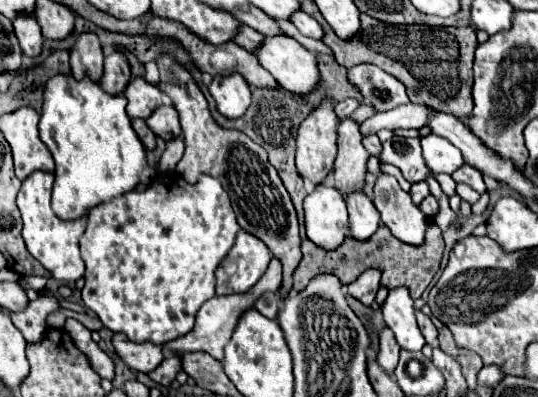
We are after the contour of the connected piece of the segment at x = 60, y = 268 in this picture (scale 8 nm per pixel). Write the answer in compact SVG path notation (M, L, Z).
M34 172L30 174L18 192L18 208L22 212L24 230L22 238L26 242L28 252L50 272L52 278L60 282L76 282L84 276L84 262L80 256L78 240L84 234L86 218L84 220L60 220L50 208L50 192L52 192L52 174L48 172Z

